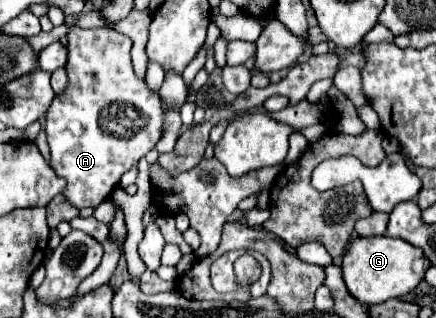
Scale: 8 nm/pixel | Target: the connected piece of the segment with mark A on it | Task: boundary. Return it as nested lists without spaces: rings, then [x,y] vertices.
[[[78,16],[64,18],[68,28],[68,60],[64,66],[68,88],[54,96],[44,130],[50,144],[50,166],[66,182],[62,196],[72,200],[76,208],[96,208],[120,176],[160,140],[162,102],[136,78],[128,36],[106,28],[84,30],[76,22]]]

